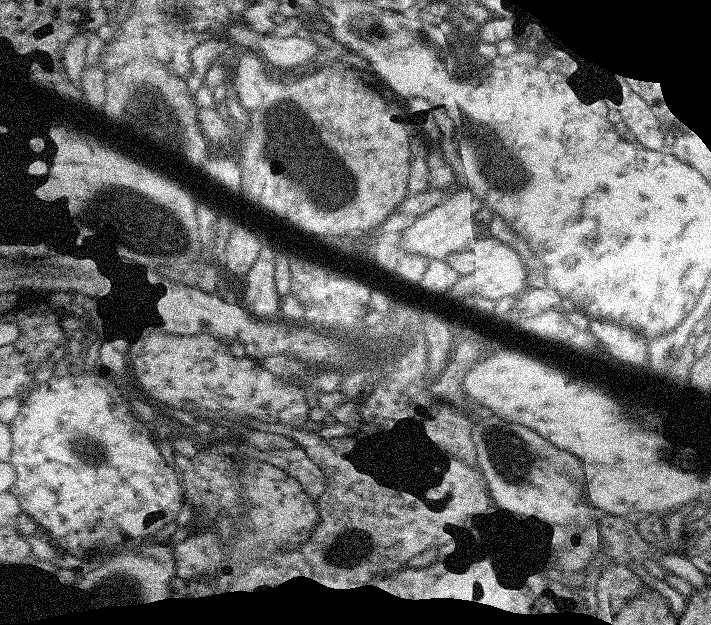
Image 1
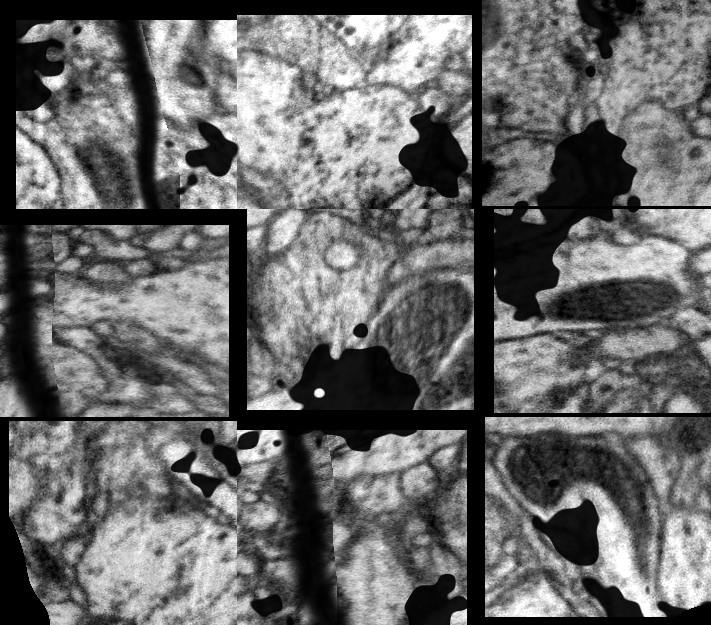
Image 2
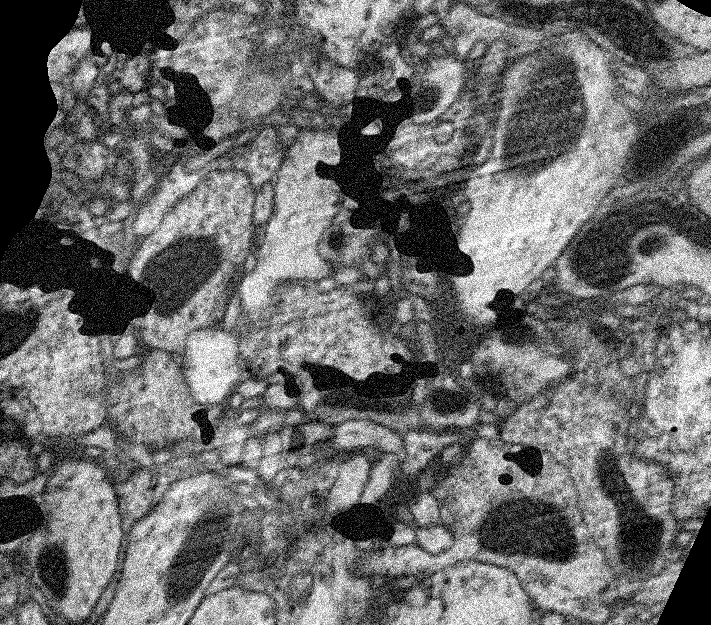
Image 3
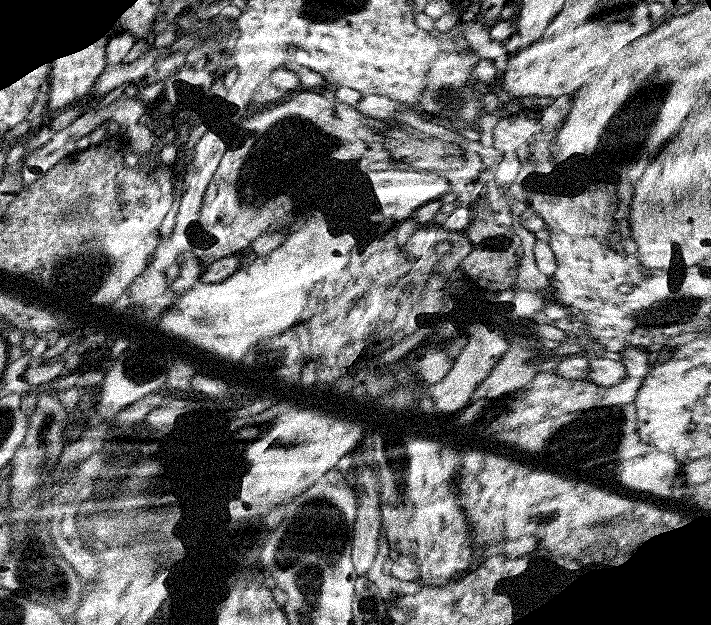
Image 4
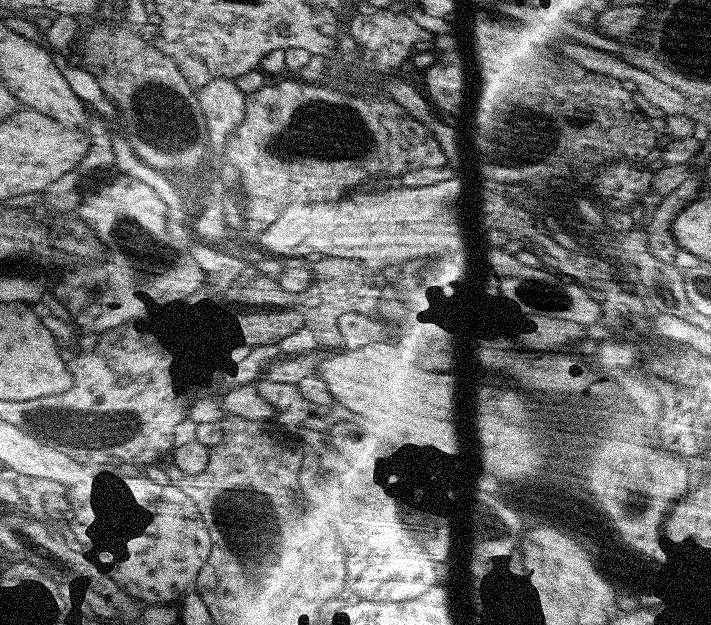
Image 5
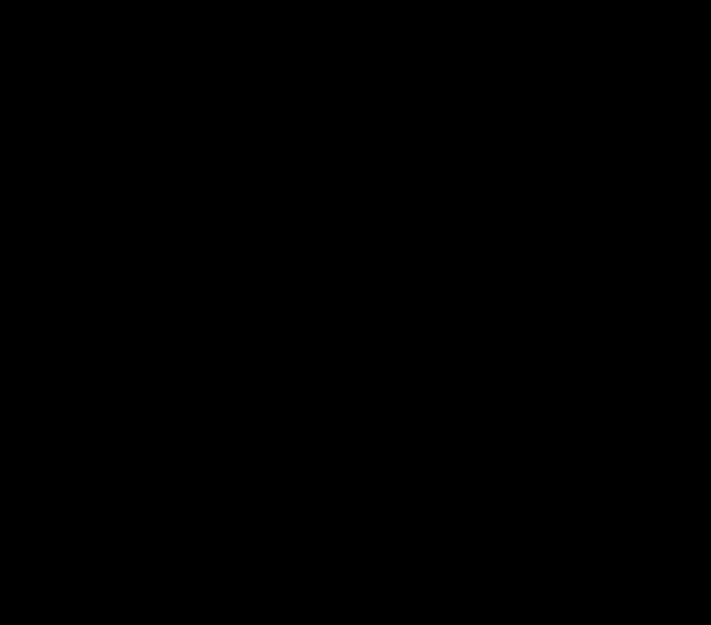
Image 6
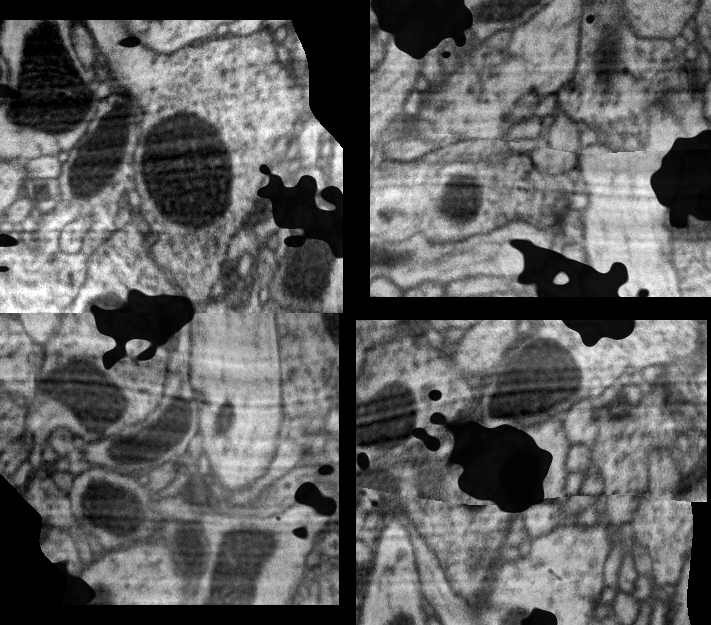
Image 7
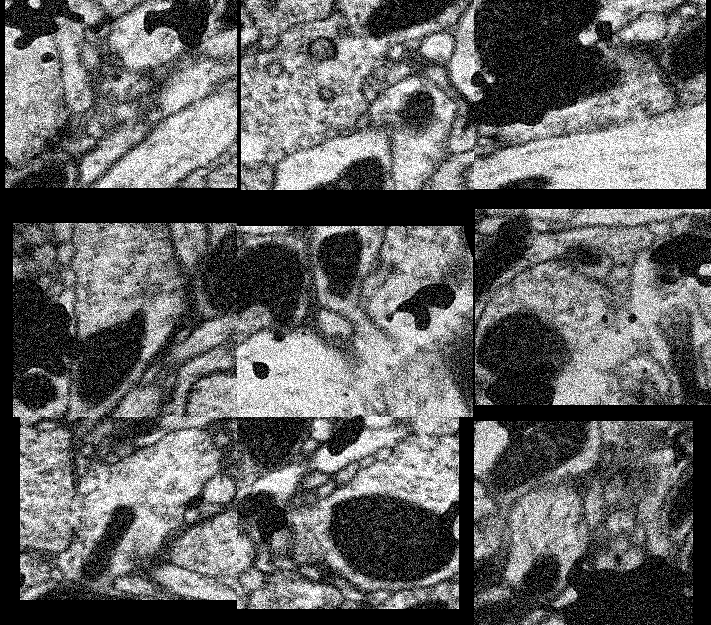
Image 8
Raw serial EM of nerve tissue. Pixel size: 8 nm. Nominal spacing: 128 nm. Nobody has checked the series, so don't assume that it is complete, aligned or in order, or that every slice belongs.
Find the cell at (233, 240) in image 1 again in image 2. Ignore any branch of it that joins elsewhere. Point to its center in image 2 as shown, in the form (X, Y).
(261, 517)

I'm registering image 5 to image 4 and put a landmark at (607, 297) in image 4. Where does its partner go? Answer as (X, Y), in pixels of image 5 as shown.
(126, 388)

